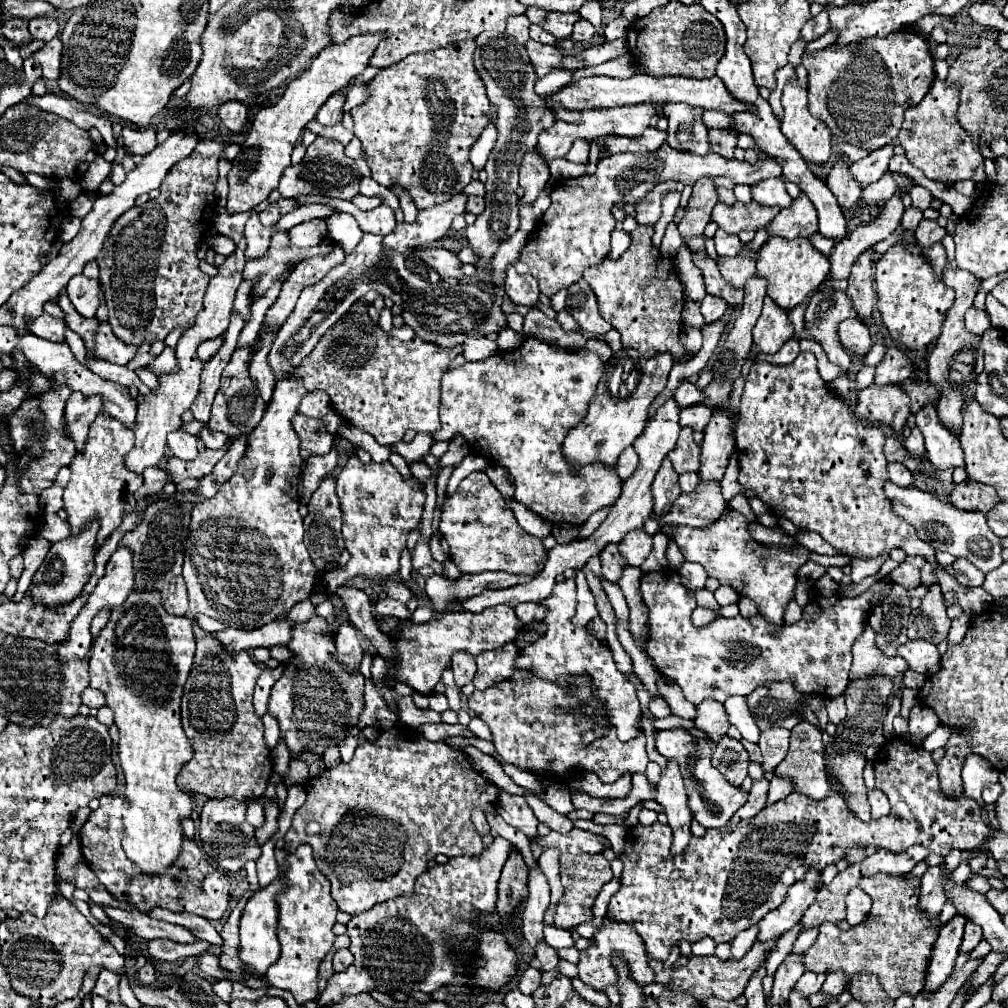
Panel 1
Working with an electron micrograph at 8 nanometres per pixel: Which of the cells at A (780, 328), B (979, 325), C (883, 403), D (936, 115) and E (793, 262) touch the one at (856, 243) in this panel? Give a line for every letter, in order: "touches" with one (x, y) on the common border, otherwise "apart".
A: apart
B: apart
C: apart
D: apart
E: touches (830, 266)

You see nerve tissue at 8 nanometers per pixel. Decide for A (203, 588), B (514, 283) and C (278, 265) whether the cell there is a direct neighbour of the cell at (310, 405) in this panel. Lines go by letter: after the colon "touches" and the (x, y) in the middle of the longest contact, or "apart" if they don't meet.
A: touches (300, 401)
B: apart
C: apart

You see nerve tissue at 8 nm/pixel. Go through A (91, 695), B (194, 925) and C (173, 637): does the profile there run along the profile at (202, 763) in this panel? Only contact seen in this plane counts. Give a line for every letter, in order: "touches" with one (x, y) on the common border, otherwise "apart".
A: apart
B: apart
C: touches (181, 715)

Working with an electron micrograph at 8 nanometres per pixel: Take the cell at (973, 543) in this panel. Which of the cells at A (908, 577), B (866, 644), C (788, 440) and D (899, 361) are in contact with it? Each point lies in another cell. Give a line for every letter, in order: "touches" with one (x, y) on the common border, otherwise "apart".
A: apart
B: apart
C: touches (904, 518)
D: apart

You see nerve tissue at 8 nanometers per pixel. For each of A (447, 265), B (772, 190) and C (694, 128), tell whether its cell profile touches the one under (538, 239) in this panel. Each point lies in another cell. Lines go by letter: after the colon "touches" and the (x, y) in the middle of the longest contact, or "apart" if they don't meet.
A: apart
B: touches (765, 178)
C: touches (694, 153)

